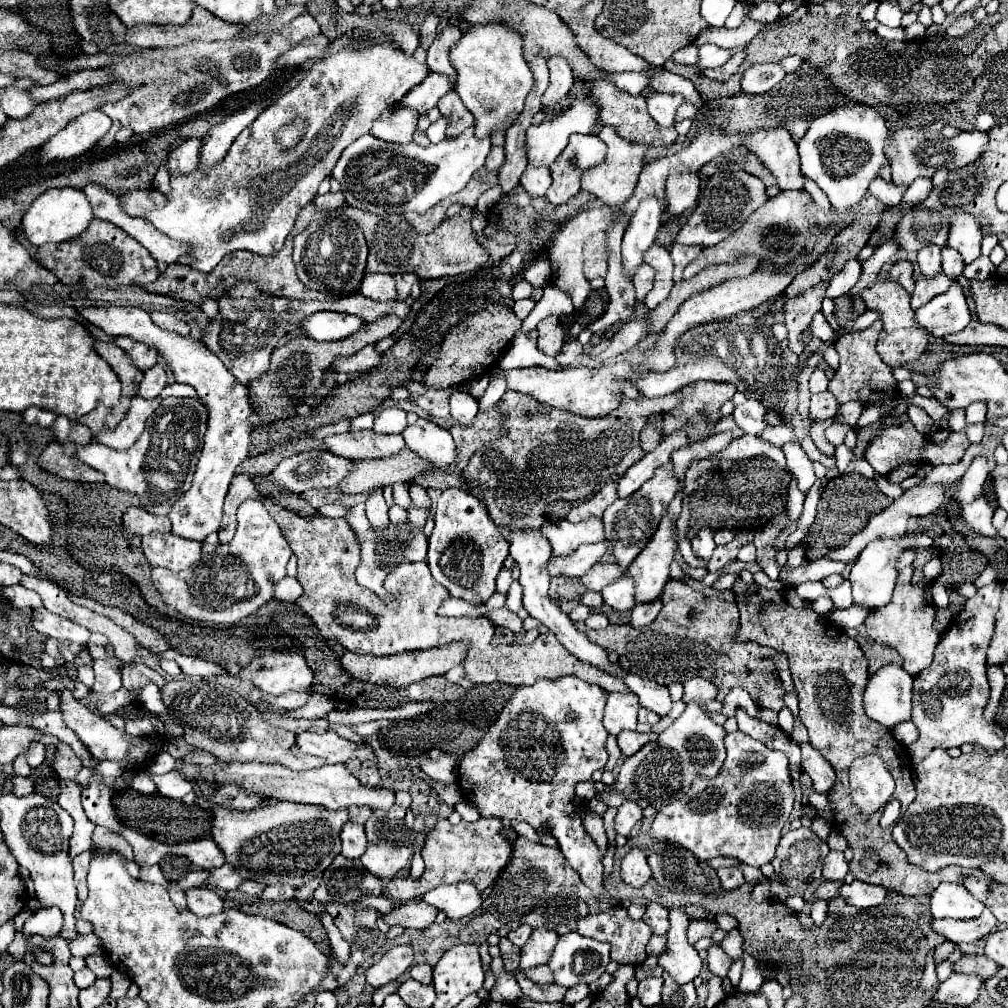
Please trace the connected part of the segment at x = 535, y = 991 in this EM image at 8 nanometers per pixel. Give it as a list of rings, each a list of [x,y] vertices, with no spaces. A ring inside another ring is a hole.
[[[516,971],[514,977],[516,977],[522,993],[526,997],[530,997],[532,1001],[550,1001],[550,1003],[554,1003],[554,1001],[562,1001],[564,999],[564,991],[566,989],[562,989],[556,983],[552,983],[552,985],[536,985],[528,977],[524,977],[522,971]]]

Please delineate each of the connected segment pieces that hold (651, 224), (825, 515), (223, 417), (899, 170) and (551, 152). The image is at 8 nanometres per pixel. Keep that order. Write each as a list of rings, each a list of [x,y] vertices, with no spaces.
[[[648,197],[634,213],[622,239],[622,267],[628,279],[632,279],[636,269],[644,263],[642,255],[654,243],[658,227],[660,227],[660,205],[658,201],[654,201],[654,197]]]
[[[858,473],[838,475],[834,479],[830,479],[818,501],[816,519],[808,531],[808,547],[806,547],[808,555],[806,557],[810,561],[816,561],[826,555],[824,553],[826,549],[838,549],[838,547],[846,545],[846,541],[850,541],[850,537],[854,533],[858,533],[866,525],[866,521],[870,521],[870,517],[874,513],[880,513],[890,503],[892,503],[892,499],[888,499],[884,493],[880,493],[872,479],[864,479]]]
[[[80,307],[76,309],[82,319],[90,321],[92,325],[100,327],[110,337],[132,337],[134,341],[142,341],[154,349],[168,361],[172,367],[178,383],[188,383],[196,389],[198,399],[208,409],[208,429],[202,445],[202,455],[198,459],[198,467],[194,473],[192,487],[182,495],[182,499],[172,507],[170,521],[172,521],[172,533],[184,539],[204,541],[210,533],[218,531],[220,519],[222,519],[222,505],[224,497],[230,485],[230,479],[234,477],[236,467],[248,457],[250,449],[250,405],[248,405],[248,389],[242,385],[226,367],[224,363],[200,341],[192,341],[190,337],[178,337],[176,333],[164,331],[156,327],[150,319],[150,315],[144,309],[138,307]]]
[[[898,129],[892,133],[892,145],[888,149],[890,159],[892,159],[892,181],[896,185],[912,185],[914,179],[926,177],[930,179],[938,169],[958,169],[974,163],[986,151],[988,145],[988,133],[979,131],[963,131],[958,136],[951,139],[938,137],[934,139],[932,135],[920,131],[920,129]]]
[[[576,99],[574,105],[546,123],[532,125],[526,131],[526,157],[530,167],[548,167],[568,145],[572,133],[594,133],[598,115],[588,99]]]

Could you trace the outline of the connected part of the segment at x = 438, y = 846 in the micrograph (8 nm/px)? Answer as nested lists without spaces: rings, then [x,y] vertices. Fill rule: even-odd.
[[[480,817],[474,823],[462,821],[458,825],[452,825],[448,819],[440,819],[422,847],[422,859],[426,863],[426,869],[418,881],[420,885],[386,885],[386,893],[390,897],[408,901],[438,885],[460,881],[470,881],[478,891],[484,891],[506,867],[510,859],[510,843],[502,833],[502,819],[498,817]]]

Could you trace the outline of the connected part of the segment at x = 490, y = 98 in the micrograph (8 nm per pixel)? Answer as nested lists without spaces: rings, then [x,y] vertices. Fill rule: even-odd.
[[[498,23],[472,25],[472,29],[462,35],[460,43],[456,47],[452,47],[450,63],[458,73],[456,93],[474,115],[474,135],[478,139],[484,139],[484,137],[492,135],[494,131],[510,127],[518,119],[518,115],[524,109],[524,99],[530,93],[530,89],[534,87],[534,75],[522,57],[522,37],[518,37],[518,33],[510,33],[510,29],[506,29],[506,25],[498,25]]]

